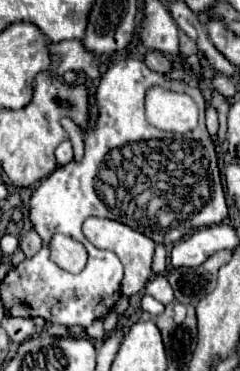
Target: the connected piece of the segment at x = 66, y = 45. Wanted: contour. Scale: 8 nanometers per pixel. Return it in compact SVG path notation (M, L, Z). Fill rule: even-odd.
M77 39L61 41L61 43L49 41L49 53L61 57L63 71L75 69L75 71L85 71L91 79L99 77L99 59L89 51L85 51L81 41Z

